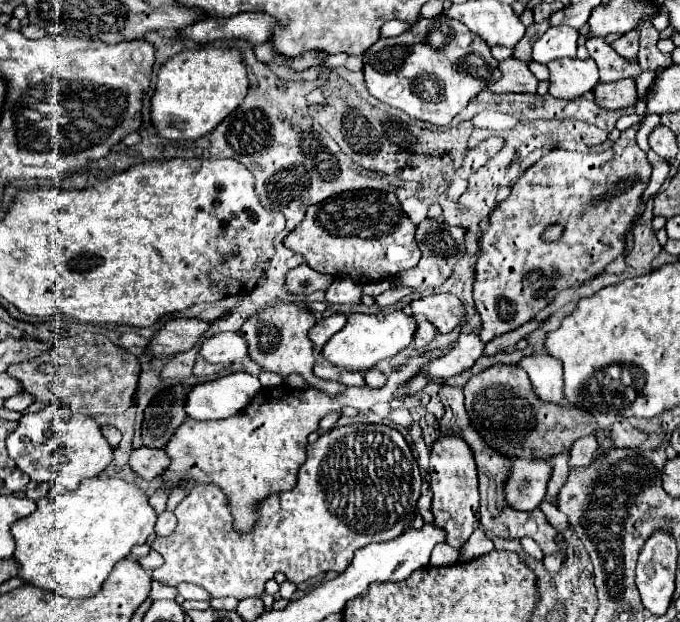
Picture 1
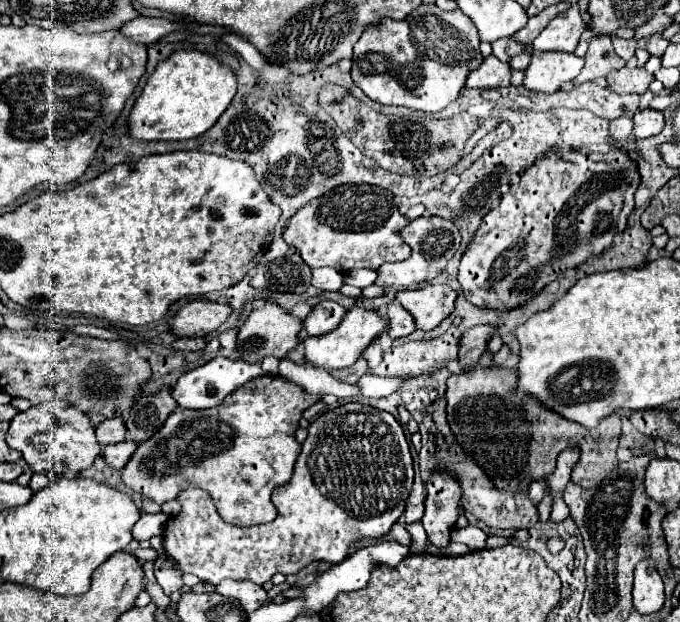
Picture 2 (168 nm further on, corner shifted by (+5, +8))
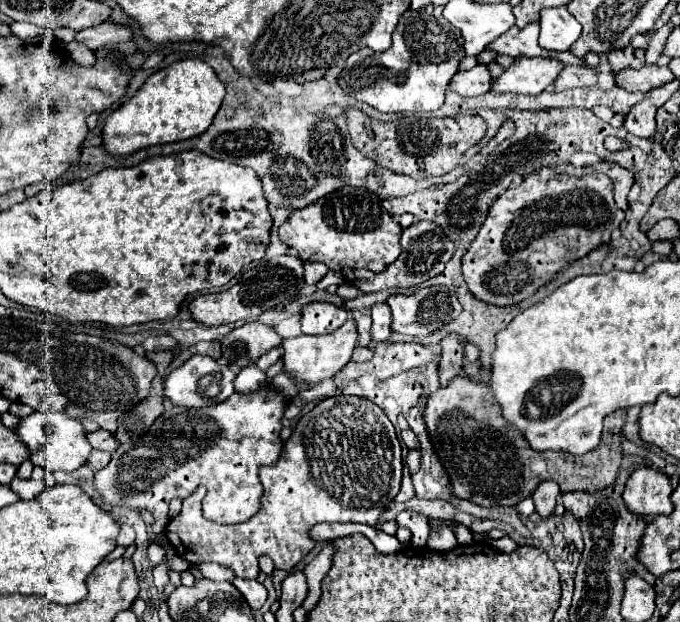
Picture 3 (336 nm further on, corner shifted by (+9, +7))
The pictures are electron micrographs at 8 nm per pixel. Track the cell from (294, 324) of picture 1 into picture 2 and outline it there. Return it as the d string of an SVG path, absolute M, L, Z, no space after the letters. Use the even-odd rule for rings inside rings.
M268 303L268 305L256 307L248 317L248 321L238 331L238 355L248 363L260 363L262 357L268 357L268 355L276 359L284 359L300 343L298 339L300 331L302 331L302 319L290 315L280 305Z

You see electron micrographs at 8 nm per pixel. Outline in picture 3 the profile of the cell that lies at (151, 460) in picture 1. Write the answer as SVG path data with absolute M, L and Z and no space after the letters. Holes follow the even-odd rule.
M92 450L92 454L90 454L90 458L88 458L86 464L88 464L92 470L102 470L108 462L110 462L110 454L108 454L108 452Z

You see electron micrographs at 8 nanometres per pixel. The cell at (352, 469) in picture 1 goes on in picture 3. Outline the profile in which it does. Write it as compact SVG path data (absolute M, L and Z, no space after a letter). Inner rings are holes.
M334 394L320 400L310 412L306 412L298 420L296 428L292 430L292 436L284 442L278 462L274 466L264 466L258 476L264 486L262 506L258 514L250 518L250 522L242 522L236 526L222 526L202 516L200 502L206 490L204 486L198 486L198 490L182 502L182 512L176 518L172 518L164 530L176 554L188 560L190 564L218 562L218 564L230 566L240 578L258 576L260 572L258 556L262 554L270 556L276 568L292 570L316 544L308 536L308 530L314 524L320 524L320 522L342 522L342 524L360 522L368 526L378 524L378 518L382 516L386 506L394 500L394 496L400 490L400 480L402 480L400 442L396 438L392 422L384 414L384 410L380 410L374 402L360 396Z

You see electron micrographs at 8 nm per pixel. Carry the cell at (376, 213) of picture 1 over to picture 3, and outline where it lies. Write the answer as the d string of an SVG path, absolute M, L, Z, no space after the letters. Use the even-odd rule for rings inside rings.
M344 186L314 204L294 212L280 226L280 240L298 250L304 262L322 262L332 270L366 268L382 272L400 256L402 228L380 206L380 198L364 188Z

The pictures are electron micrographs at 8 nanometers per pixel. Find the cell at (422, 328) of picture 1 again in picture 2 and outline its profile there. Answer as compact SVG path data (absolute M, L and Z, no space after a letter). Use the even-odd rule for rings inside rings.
M390 303L388 305L386 317L390 319L390 331L388 331L388 335L392 339L406 337L406 335L410 335L410 333L416 331L410 313L406 313L406 309L402 309L402 305L398 305L398 303Z

